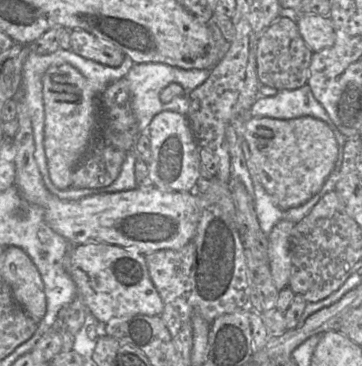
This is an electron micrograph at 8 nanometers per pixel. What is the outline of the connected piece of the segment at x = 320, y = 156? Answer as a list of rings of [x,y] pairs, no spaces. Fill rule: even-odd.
[[[310,116],[293,119],[250,117],[245,123],[244,139],[262,186],[282,210],[298,207],[318,193],[338,158],[338,144],[333,130],[324,121]]]

